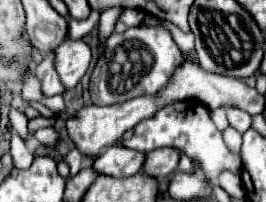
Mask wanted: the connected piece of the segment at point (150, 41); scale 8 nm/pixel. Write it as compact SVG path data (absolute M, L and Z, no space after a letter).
M164 25L132 27L124 33L112 33L106 39L104 53L90 75L90 97L94 105L114 105L142 93L156 93L166 85L166 77L174 73L174 65L182 63L182 53Z

